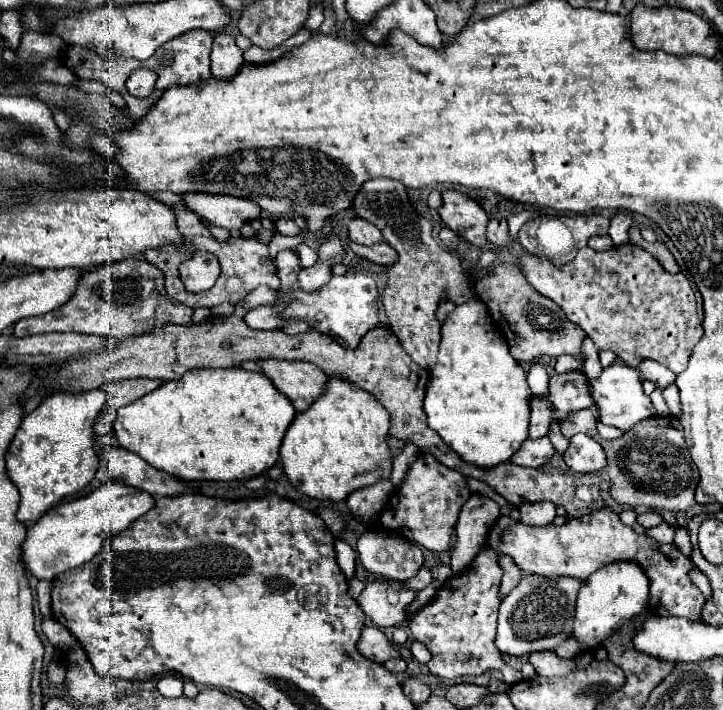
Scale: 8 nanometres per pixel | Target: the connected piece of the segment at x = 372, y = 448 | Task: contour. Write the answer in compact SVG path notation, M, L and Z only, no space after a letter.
M328 376L326 382L328 384L324 386L324 394L320 394L310 404L308 410L298 412L296 418L292 420L280 446L280 458L282 458L282 466L288 480L302 494L310 498L340 502L340 500L346 500L350 490L368 486L376 482L378 478L390 478L392 454L388 452L388 444L386 444L390 418L384 406L380 406L380 402L372 398L372 394L356 388L352 382L346 382L342 376L334 376L334 378Z

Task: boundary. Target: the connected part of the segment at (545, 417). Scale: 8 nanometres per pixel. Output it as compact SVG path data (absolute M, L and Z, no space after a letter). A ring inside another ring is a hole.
M574 370L566 374L554 374L550 378L548 396L532 396L530 400L530 438L536 440L546 436L552 422L562 422L568 414L592 406L594 400L590 382L584 372Z

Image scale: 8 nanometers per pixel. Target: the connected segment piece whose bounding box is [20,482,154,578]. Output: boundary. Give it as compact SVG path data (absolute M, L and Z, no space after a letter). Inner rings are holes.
M106 482L92 494L76 498L72 502L62 502L60 506L46 512L34 526L20 546L22 566L34 578L56 578L58 574L90 562L96 552L102 552L112 534L126 532L140 516L144 516L154 506L154 496L126 486L122 482Z

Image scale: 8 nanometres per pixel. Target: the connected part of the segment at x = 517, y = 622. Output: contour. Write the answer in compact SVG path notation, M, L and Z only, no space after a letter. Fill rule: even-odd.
M524 576L514 590L502 600L498 610L496 648L504 656L522 658L538 650L556 650L570 634L574 624L574 606L580 590L578 578L544 578Z

